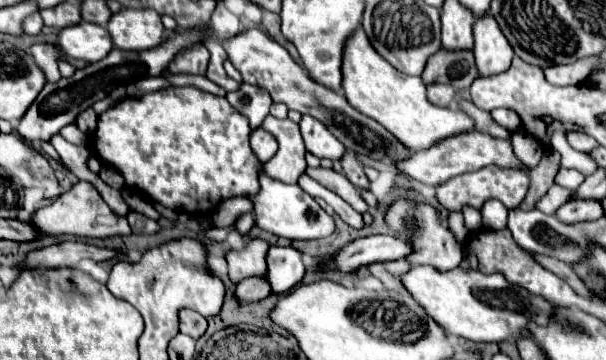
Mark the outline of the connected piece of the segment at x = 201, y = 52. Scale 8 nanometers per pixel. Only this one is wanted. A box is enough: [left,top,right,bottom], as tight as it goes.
[169,46,209,74]

